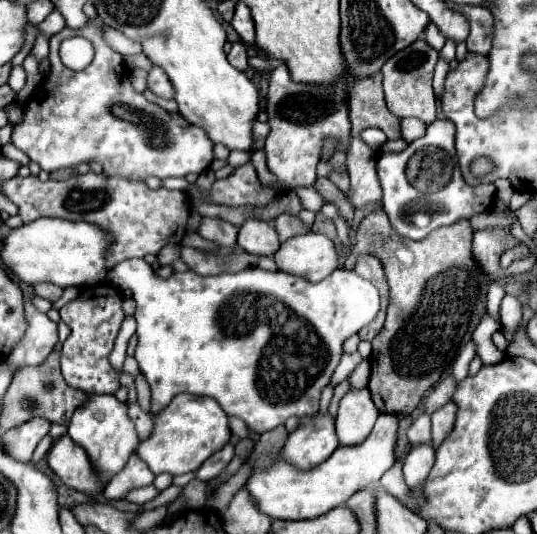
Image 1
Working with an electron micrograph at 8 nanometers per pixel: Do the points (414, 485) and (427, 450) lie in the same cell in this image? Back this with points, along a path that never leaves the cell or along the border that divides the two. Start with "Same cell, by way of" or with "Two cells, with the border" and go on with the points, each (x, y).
Same cell, by way of (418, 468)

